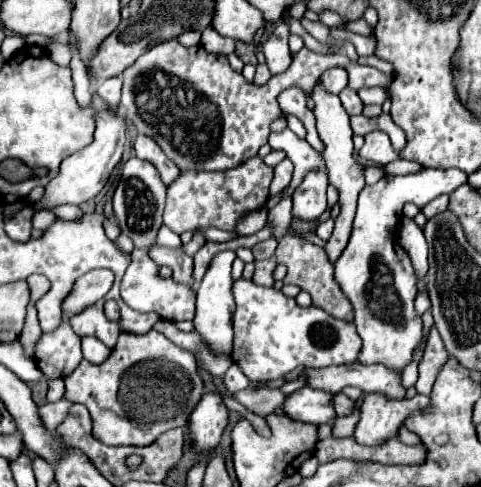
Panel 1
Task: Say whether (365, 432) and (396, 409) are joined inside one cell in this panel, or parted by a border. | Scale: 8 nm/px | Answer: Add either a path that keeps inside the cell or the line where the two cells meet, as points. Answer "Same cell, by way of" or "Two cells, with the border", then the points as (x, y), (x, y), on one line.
Same cell, by way of (383, 420)

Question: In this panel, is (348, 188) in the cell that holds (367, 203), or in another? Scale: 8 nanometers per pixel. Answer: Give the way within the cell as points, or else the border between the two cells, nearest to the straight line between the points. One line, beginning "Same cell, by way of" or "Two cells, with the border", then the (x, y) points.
Two cells, with the border (333, 263), (336, 263), (336, 260), (346, 249), (355, 218), (358, 196), (362, 188), (367, 185)

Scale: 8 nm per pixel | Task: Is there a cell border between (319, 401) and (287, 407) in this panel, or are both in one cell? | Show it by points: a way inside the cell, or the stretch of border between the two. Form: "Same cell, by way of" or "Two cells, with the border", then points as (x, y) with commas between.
Same cell, by way of (314, 398)

